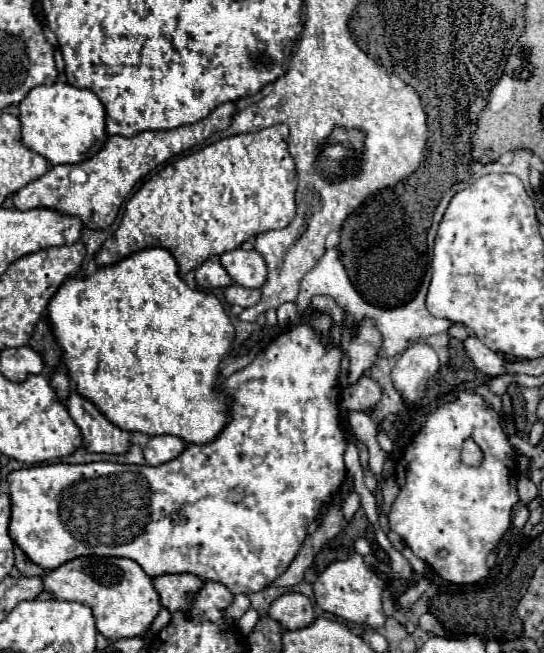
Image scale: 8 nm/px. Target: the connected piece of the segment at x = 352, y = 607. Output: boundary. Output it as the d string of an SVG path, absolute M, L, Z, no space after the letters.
M351 555L345 561L335 561L331 563L313 583L313 591L315 591L315 599L317 605L327 611L333 613L341 619L359 623L359 625L367 625L371 629L379 629L385 623L385 613L381 609L381 593L383 593L383 579L377 575L377 571L371 571L361 555Z

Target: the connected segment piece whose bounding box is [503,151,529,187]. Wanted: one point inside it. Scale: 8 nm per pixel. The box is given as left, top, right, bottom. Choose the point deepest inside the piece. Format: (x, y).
(520, 165)

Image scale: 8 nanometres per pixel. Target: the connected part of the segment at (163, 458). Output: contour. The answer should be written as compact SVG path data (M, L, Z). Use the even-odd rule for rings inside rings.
M157 435L149 439L149 443L143 449L143 455L145 455L147 465L161 465L181 455L183 449L185 449L183 439L175 435Z

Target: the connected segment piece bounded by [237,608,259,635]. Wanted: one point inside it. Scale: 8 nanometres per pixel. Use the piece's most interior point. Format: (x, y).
(246, 623)

